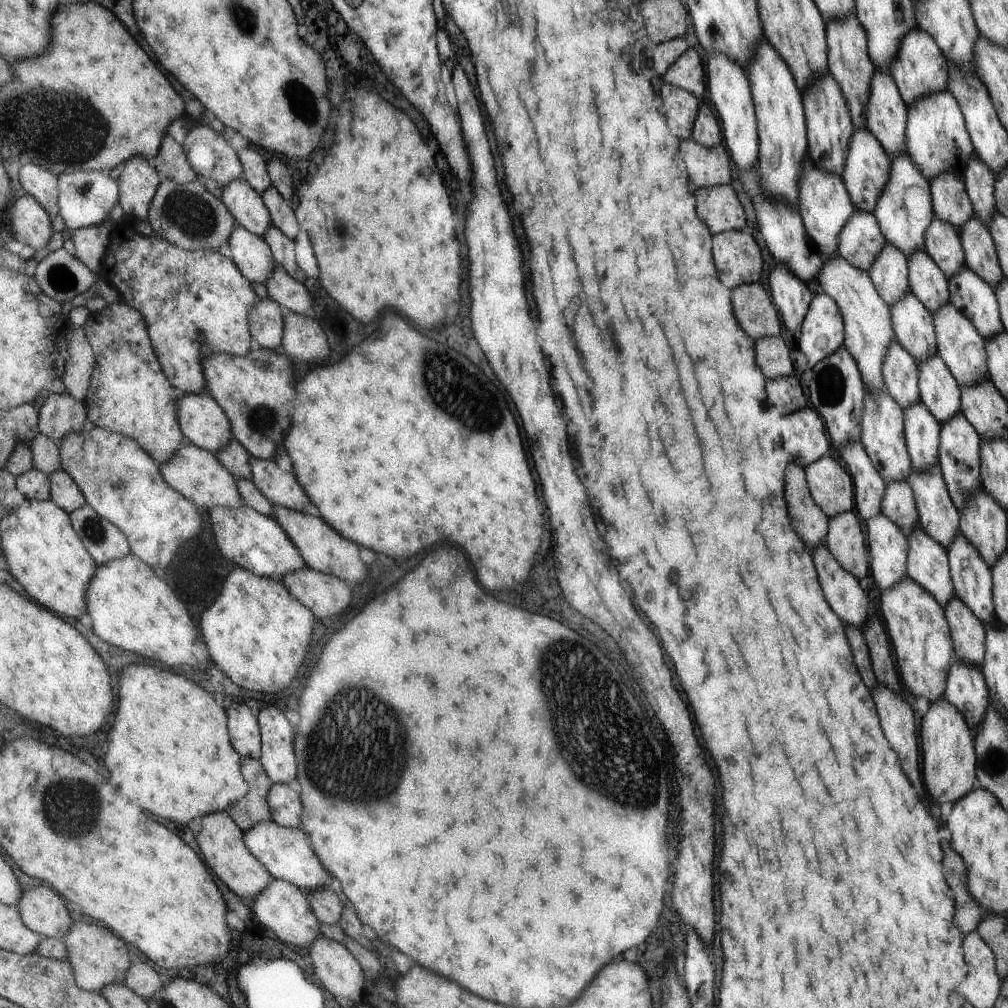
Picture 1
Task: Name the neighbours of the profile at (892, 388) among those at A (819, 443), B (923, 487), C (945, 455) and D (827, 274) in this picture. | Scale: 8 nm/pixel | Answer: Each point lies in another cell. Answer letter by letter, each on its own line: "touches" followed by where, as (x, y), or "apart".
A: apart
B: apart
C: apart
D: touches (881, 366)

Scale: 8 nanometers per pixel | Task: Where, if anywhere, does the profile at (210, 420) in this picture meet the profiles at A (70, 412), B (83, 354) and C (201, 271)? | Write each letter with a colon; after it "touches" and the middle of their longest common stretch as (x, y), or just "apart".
A: apart
B: apart
C: touches (191, 392)

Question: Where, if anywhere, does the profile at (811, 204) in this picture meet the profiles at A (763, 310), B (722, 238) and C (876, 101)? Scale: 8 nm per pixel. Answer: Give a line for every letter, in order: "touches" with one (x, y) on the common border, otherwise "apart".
A: apart
B: apart
C: apart

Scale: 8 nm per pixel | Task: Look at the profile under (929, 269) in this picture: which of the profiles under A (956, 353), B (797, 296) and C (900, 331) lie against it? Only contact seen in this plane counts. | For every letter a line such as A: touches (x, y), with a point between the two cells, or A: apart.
A: touches (939, 305)
B: apart
C: touches (919, 301)

